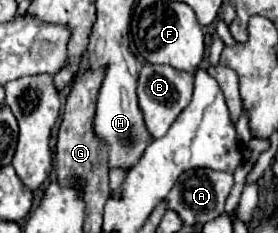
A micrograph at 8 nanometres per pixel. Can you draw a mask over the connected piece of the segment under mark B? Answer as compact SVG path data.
M146 63L140 71L140 77L138 77L136 95L138 95L138 103L140 103L140 109L142 109L148 133L154 139L158 139L168 131L172 121L190 103L190 99L192 99L192 73L178 71L178 69L168 67L168 65L150 65L150 63Z

